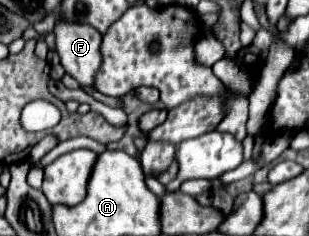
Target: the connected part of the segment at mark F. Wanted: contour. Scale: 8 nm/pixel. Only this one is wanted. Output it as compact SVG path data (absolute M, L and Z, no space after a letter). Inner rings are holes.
M57 19L57 53L67 75L81 87L95 89L95 75L101 69L101 33L87 25L75 25Z

